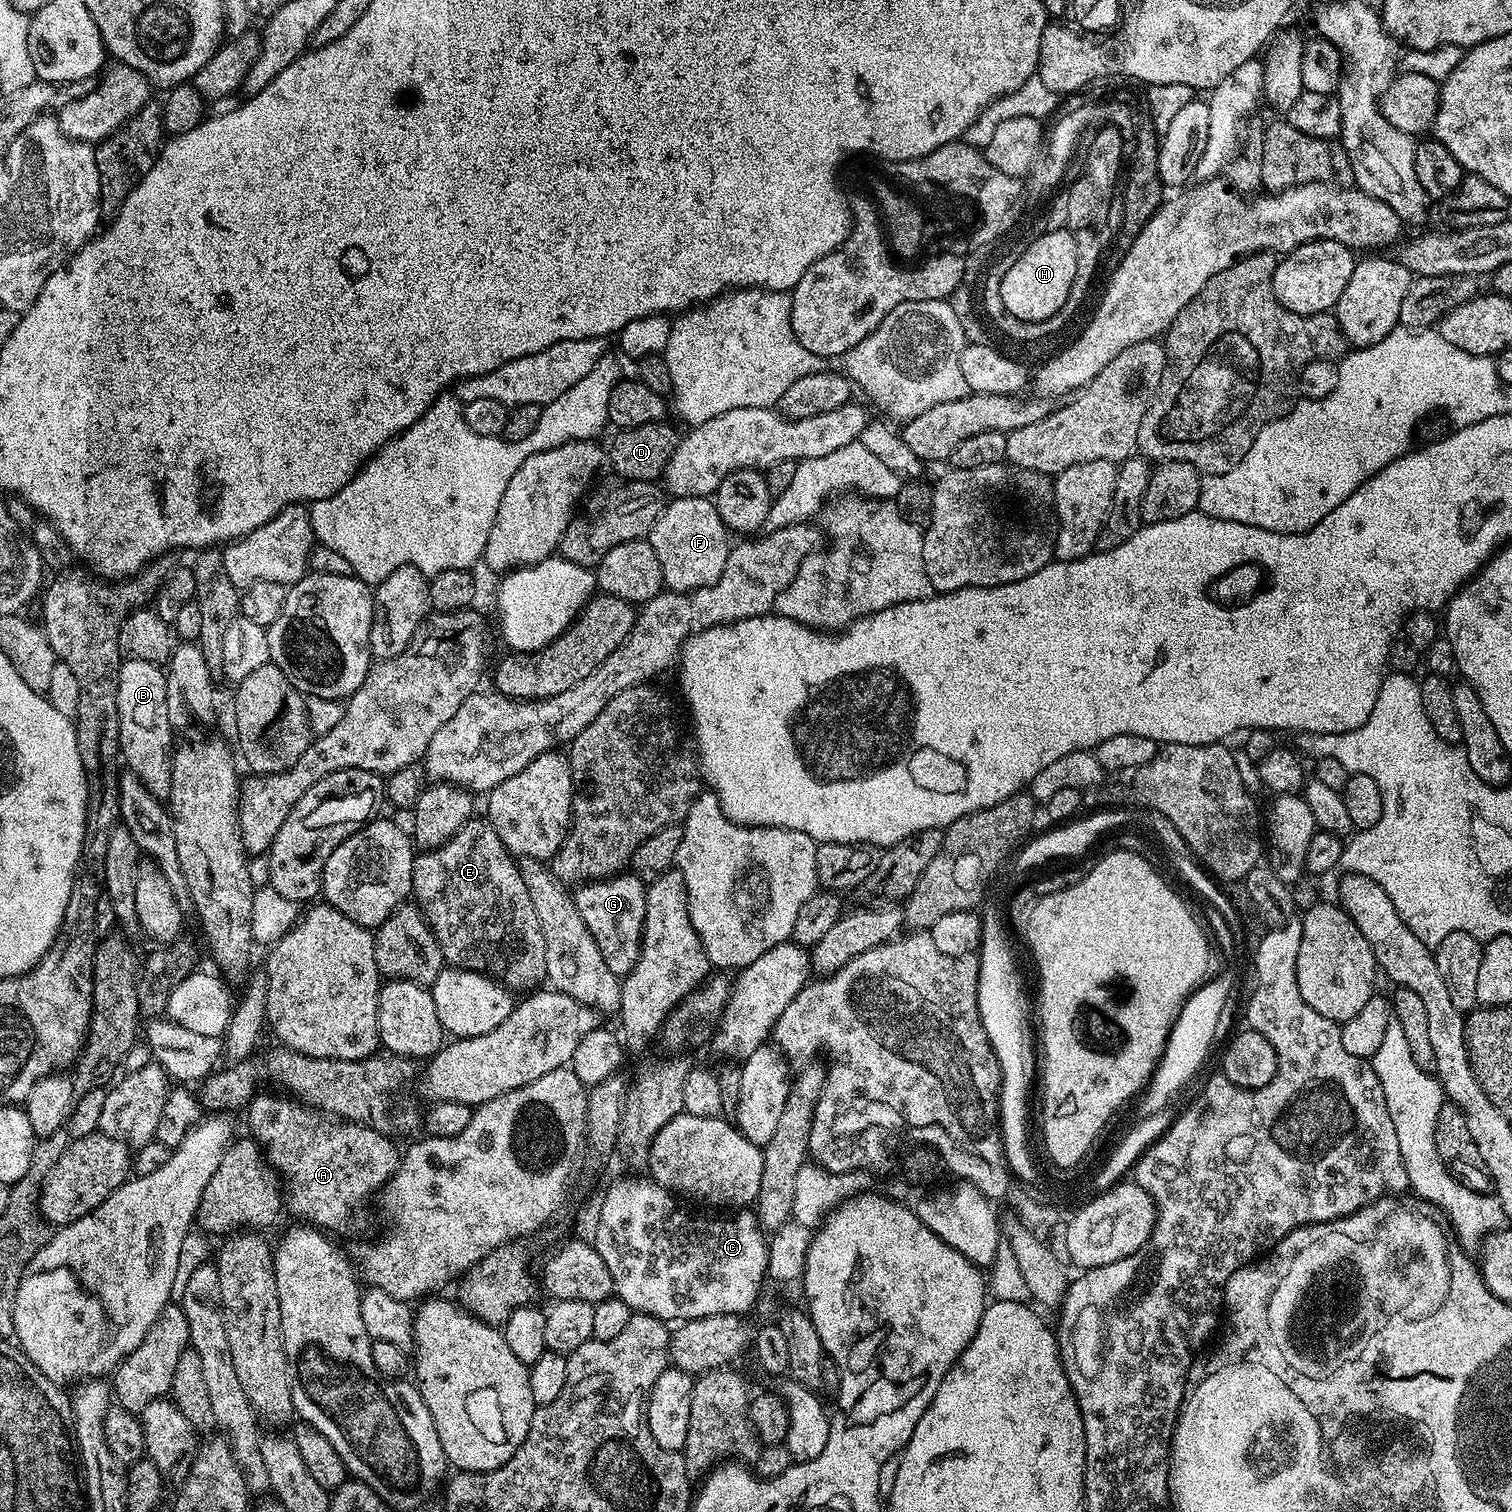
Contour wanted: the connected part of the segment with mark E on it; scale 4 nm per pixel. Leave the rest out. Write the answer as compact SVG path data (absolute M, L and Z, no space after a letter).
M487 819L468 820L450 842L421 851L412 862L411 895L428 917L445 965L483 972L509 990L532 990L545 983L546 942L542 938L538 914L534 914L534 902L530 902L530 894L526 894L519 863L506 850L502 838L498 838Z

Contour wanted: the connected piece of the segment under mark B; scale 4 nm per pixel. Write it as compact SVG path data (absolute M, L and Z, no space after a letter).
M125 659L118 674L118 722L120 754L123 763L150 790L150 794L166 798L170 794L172 773L172 718L166 706L166 672L159 664Z

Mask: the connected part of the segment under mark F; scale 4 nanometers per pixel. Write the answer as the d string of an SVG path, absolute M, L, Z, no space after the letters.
M706 496L669 499L646 539L654 546L658 562L662 562L665 589L674 592L693 592L715 584L730 551L730 533L724 527L715 503Z

